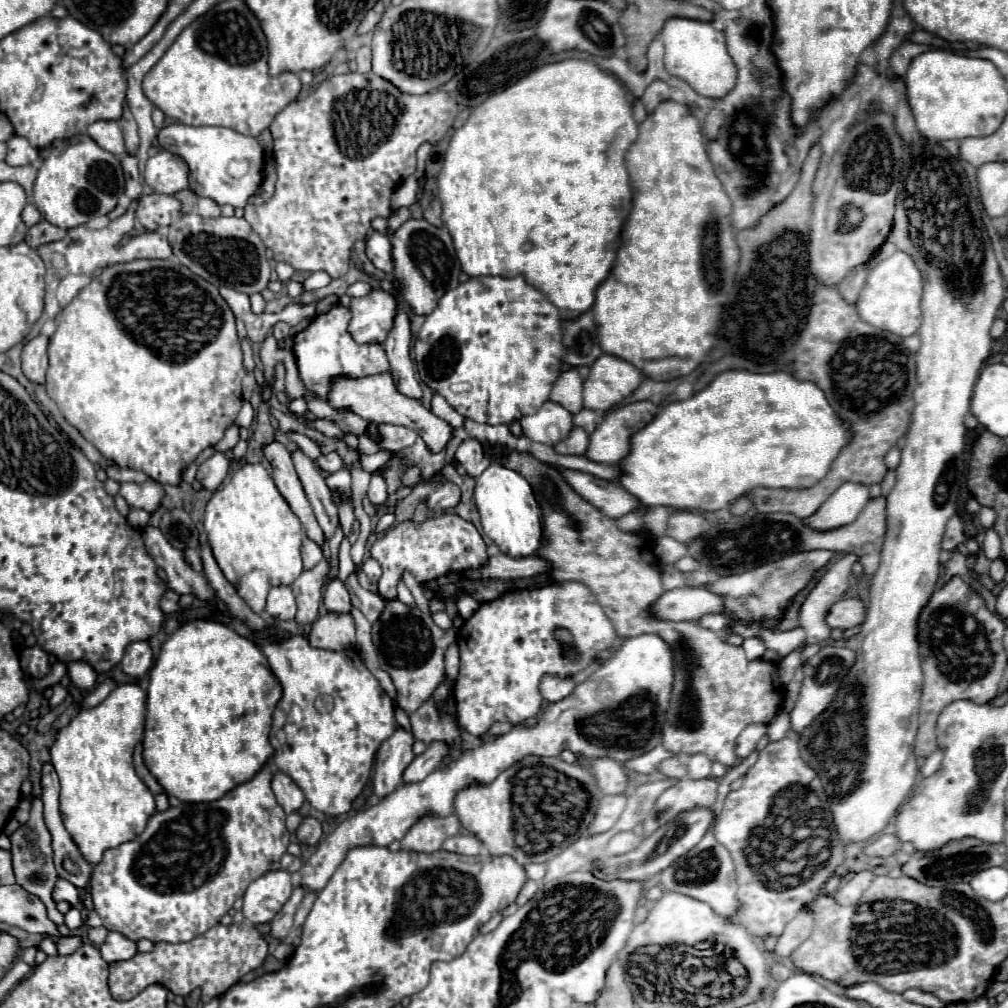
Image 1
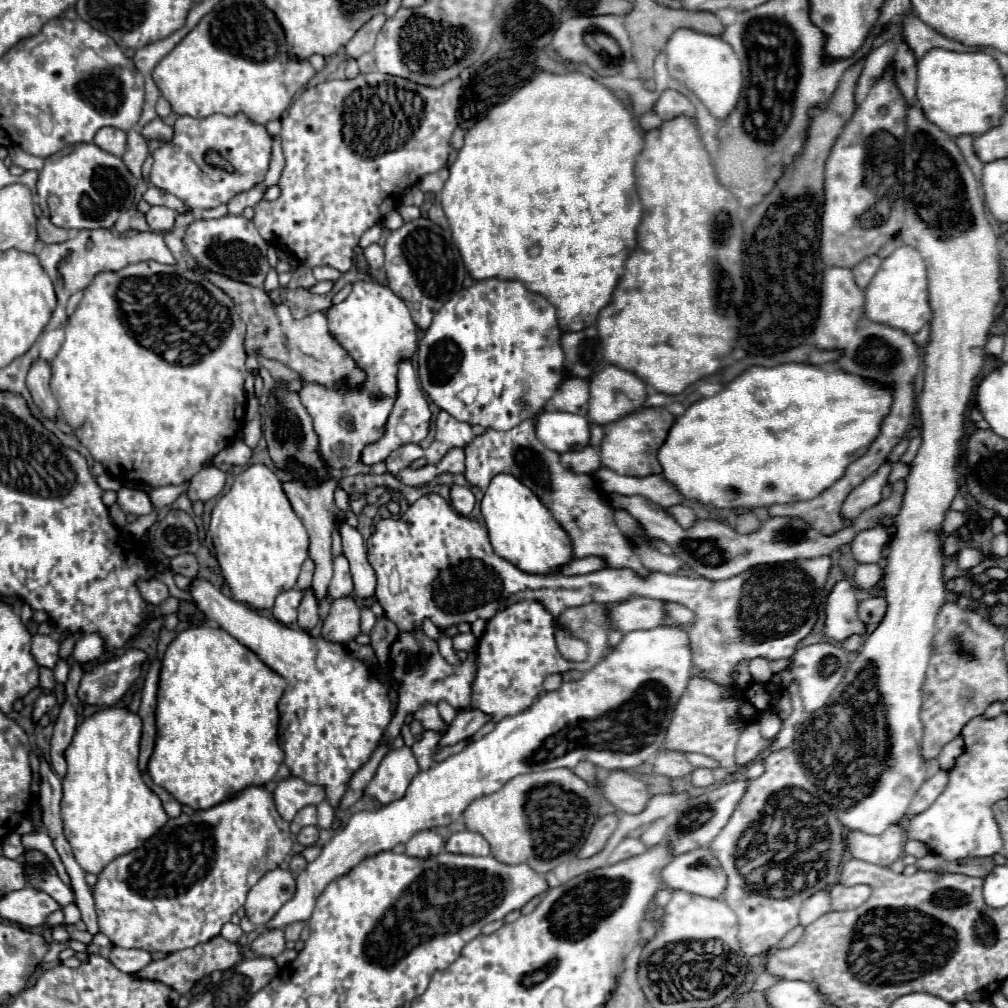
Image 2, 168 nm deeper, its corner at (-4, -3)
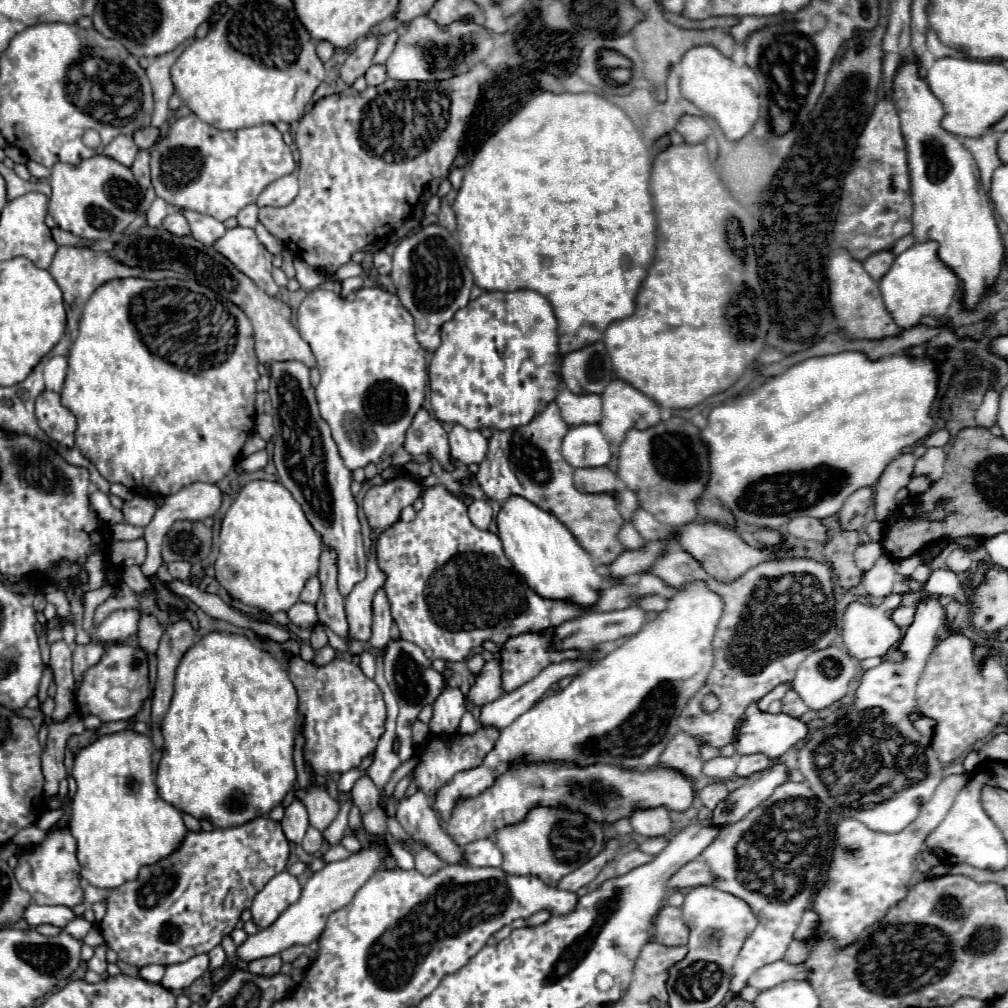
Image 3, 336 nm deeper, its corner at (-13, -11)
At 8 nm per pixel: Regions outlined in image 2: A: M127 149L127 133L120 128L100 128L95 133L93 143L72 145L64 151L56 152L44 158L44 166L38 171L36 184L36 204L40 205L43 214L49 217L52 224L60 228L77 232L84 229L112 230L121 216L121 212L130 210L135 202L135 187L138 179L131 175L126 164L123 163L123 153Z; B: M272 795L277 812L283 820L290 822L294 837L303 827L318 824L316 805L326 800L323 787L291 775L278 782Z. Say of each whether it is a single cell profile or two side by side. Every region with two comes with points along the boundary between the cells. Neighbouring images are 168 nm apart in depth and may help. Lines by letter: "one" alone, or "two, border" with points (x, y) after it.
A: two, border (93, 143), (103, 150), (121, 157)
B: two, border (315, 805), (308, 804), (304, 806), (291, 822)

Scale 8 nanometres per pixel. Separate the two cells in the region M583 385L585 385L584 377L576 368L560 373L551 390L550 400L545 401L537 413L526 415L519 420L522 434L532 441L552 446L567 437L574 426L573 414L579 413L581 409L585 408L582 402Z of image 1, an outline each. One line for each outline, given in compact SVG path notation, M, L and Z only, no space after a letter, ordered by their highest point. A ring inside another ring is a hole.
M576 368L564 371L555 380L550 401L559 403L571 414L579 413L585 408L582 402L583 385L585 385L584 377Z
M545 401L537 413L526 415L521 420L522 434L532 441L555 445L569 435L573 424L573 414L559 403Z

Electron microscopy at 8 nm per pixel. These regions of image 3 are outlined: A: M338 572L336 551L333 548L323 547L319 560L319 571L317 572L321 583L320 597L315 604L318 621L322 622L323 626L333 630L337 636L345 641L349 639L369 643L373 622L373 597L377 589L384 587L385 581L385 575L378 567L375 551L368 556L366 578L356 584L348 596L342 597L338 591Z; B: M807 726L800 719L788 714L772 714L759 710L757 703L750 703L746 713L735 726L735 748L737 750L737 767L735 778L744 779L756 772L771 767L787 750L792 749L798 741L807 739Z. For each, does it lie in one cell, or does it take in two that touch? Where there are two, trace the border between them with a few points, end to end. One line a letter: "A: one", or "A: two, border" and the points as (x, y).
A: two, border (345, 597), (344, 612), (347, 621), (348, 638)
B: two, border (737, 756), (745, 753), (762, 752), (774, 761)

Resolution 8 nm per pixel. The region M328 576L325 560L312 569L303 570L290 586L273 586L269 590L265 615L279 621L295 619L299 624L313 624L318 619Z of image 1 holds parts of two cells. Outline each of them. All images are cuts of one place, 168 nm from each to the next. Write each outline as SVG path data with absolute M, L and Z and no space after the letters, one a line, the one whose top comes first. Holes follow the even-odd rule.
M325 560L320 561L312 569L303 570L301 575L291 583L297 605L294 619L299 624L313 624L318 619L319 606L324 597L324 583L328 576Z
M273 586L269 590L264 609L265 615L279 621L294 619L297 605L294 593L290 586Z

